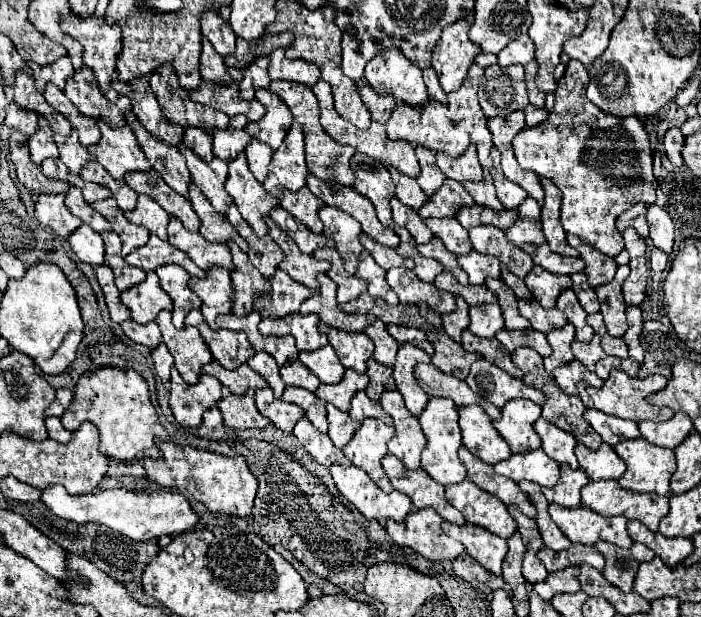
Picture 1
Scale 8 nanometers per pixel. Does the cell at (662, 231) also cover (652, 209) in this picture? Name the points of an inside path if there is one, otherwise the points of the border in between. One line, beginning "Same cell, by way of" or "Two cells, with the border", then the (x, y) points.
Same cell, by way of (662, 220)

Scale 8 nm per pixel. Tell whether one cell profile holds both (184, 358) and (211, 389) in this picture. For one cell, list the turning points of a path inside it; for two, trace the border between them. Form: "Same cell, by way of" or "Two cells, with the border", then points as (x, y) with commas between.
Two cells, with the border (174, 367), (179, 371), (181, 378), (187, 384), (196, 384), (202, 373)

